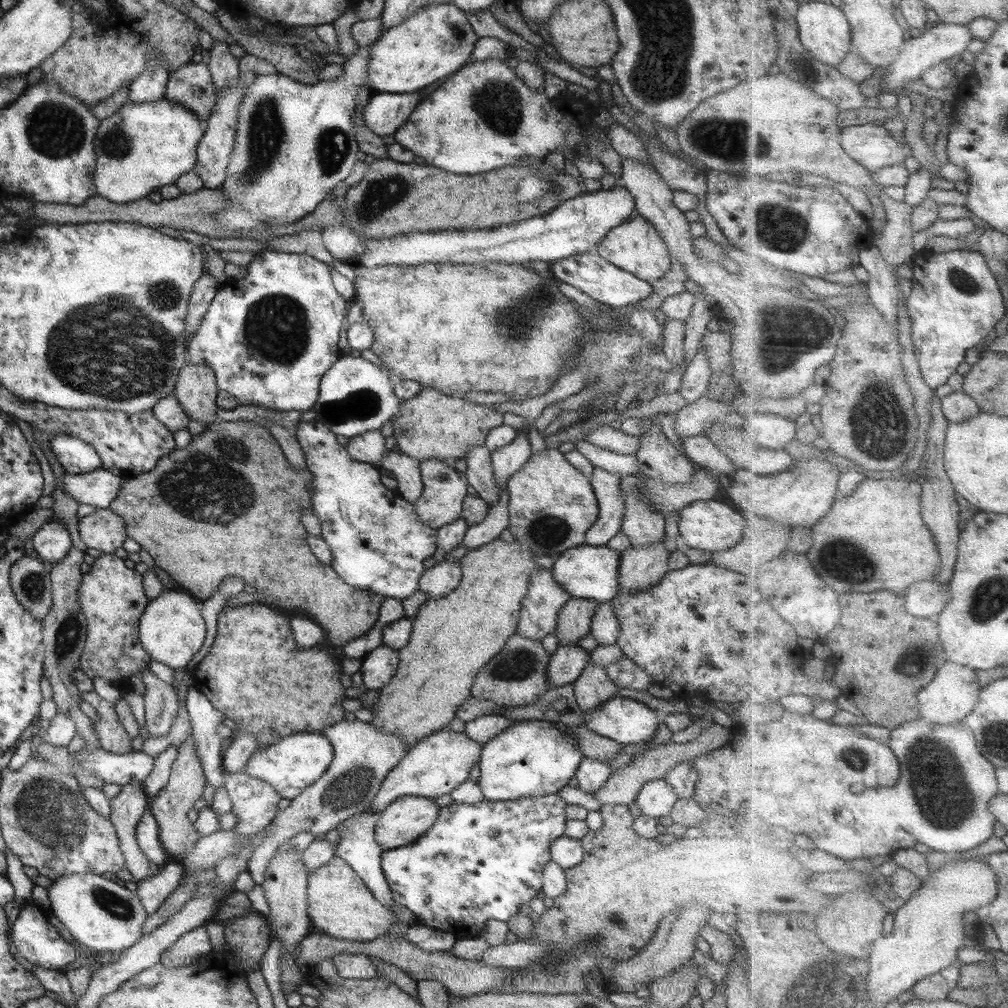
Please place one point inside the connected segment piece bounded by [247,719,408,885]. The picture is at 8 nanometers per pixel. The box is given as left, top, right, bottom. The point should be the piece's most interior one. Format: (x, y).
(362, 756)

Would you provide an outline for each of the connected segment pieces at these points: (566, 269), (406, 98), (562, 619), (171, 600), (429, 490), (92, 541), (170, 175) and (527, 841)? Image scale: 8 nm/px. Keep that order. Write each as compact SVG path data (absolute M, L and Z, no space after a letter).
M585 252L569 256L567 259L550 264L549 273L558 282L566 283L578 288L578 290L582 290L582 292L585 292L600 304L621 310L629 305L640 304L652 294L652 286L647 281L641 280L630 272L625 272L603 259L597 252Z
M422 90L408 94L372 92L364 106L364 122L378 136L392 136L404 123L409 122L414 107L426 99Z
M570 598L558 613L556 636L559 646L579 646L578 640L590 634L591 622L600 602Z
M181 589L165 590L160 596L149 599L138 620L138 640L151 660L160 661L173 669L185 670L188 662L199 658L210 638L201 614L202 605L202 600Z
M438 459L420 462L421 480L423 481L422 495L413 502L414 512L418 514L422 524L430 528L442 528L444 524L452 524L462 514L464 497L468 495L468 481L463 473L457 472L450 461Z
M110 508L96 509L94 513L79 518L78 530L87 548L95 548L102 553L114 553L123 547L128 537L124 517Z
M168 98L123 104L116 114L100 121L94 137L96 167L93 172L97 195L112 203L127 204L147 199L148 194L157 191L160 186L175 184L178 178L196 166L196 147L203 134L204 123L184 104L174 104Z
M556 793L546 796L533 796L518 800L491 801L482 800L476 804L462 804L453 801L449 806L440 807L436 823L428 831L424 832L418 841L414 841L408 846L400 848L392 848L382 852L381 866L385 874L388 886L390 887L393 900L398 904L405 906L415 914L418 924L428 926L432 930L440 930L442 932L452 933L457 940L478 937L480 932L486 928L486 922L492 920L502 920L508 922L514 914L518 913L518 908L524 904L530 904L530 900L534 900L538 896L538 892L542 889L542 870L544 870L544 862L550 860L549 846L560 836L565 834L566 827L566 801L562 801Z

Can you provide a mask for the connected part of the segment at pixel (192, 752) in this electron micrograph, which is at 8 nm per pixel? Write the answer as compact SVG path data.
M191 727L185 742L177 748L177 758L172 765L168 784L165 784L164 788L160 788L160 792L149 800L149 812L153 814L157 821L158 837L160 837L160 843L162 843L169 859L184 860L184 851L190 849L200 839L200 835L194 831L193 823L187 818L187 815L192 806L196 804L196 800L203 795L202 792L206 788L207 778L204 769L202 769L197 750L195 750L197 743L192 736L192 732L194 730Z

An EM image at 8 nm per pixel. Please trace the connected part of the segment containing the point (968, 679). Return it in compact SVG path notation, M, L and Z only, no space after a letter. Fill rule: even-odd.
M948 661L941 667L939 675L932 684L919 695L921 718L934 725L964 723L964 720L970 716L970 712L980 702L980 686L986 686L986 684L978 684L976 668Z

